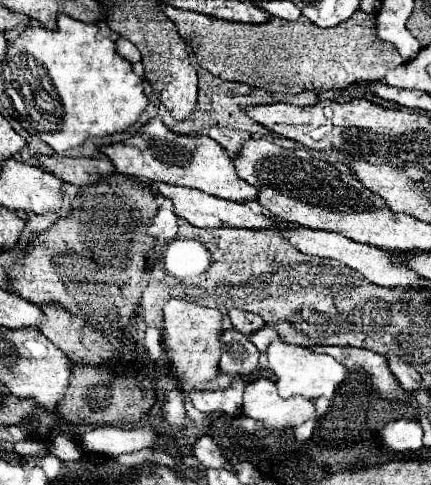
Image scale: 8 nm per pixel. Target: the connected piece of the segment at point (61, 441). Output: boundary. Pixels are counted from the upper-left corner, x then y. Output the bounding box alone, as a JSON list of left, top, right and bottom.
[49,436,82,461]

